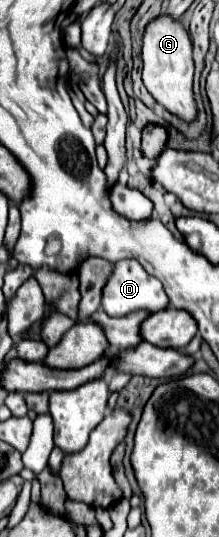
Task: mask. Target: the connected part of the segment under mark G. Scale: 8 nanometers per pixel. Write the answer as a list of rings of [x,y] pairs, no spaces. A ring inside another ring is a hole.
[[[171,16],[153,18],[143,32],[143,84],[151,96],[169,112],[191,122],[197,114],[193,100],[193,58],[191,36],[185,26]]]

